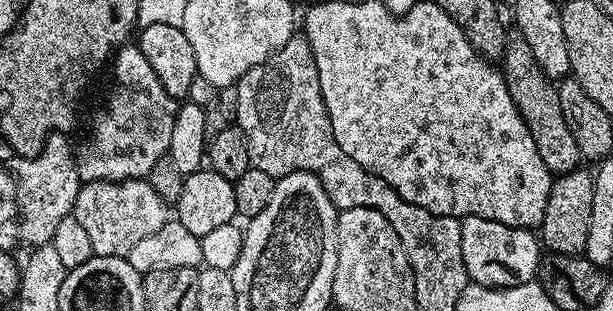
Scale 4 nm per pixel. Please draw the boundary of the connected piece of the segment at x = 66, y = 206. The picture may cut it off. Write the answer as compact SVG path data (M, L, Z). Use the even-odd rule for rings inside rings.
M62 132L51 133L43 149L35 155L35 164L23 168L23 210L17 214L17 236L22 243L24 240L30 246L49 244L57 222L75 211L81 181L75 164L77 152L67 139Z

